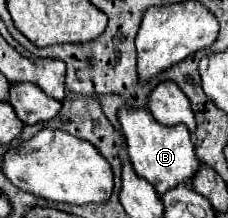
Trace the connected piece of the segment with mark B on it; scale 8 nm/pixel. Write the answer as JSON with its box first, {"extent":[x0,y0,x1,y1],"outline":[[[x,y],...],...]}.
{"extent":[119,108,199,196],"outline":[[[129,108],[119,110],[119,122],[127,138],[127,152],[135,172],[143,180],[153,184],[159,196],[163,196],[167,190],[179,184],[187,184],[199,170],[199,160],[195,156],[189,130],[183,128],[183,124],[163,126],[163,124],[157,124],[157,120],[149,114],[149,110],[129,110]]]}

